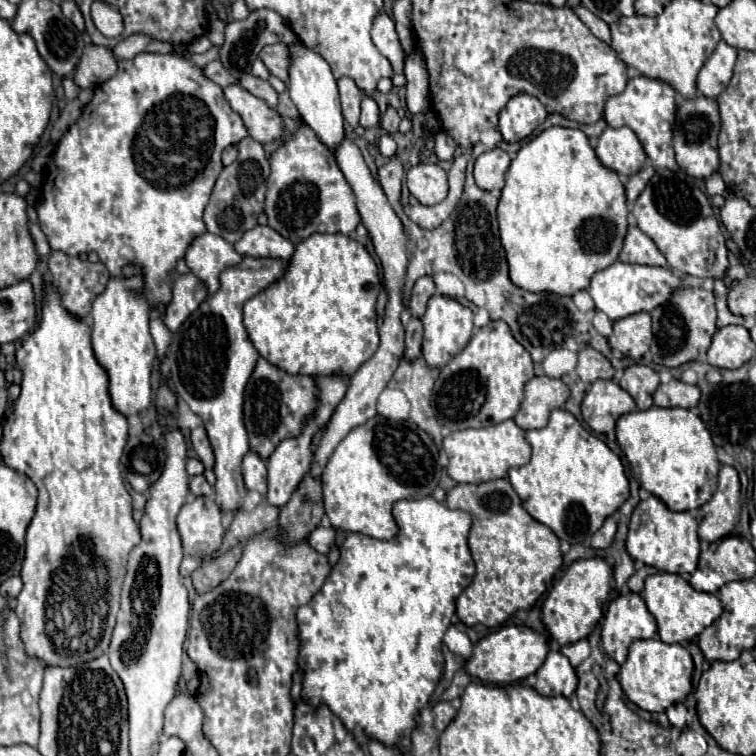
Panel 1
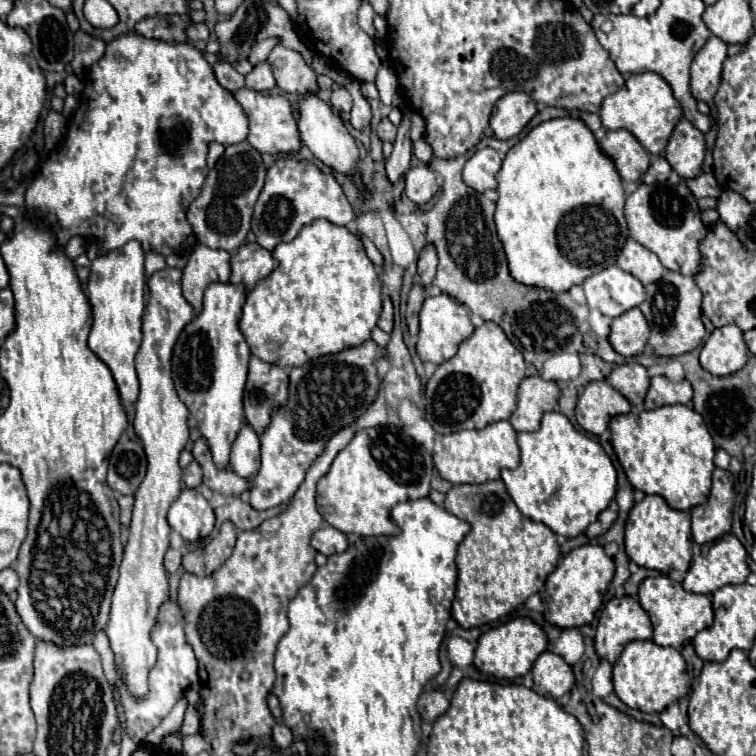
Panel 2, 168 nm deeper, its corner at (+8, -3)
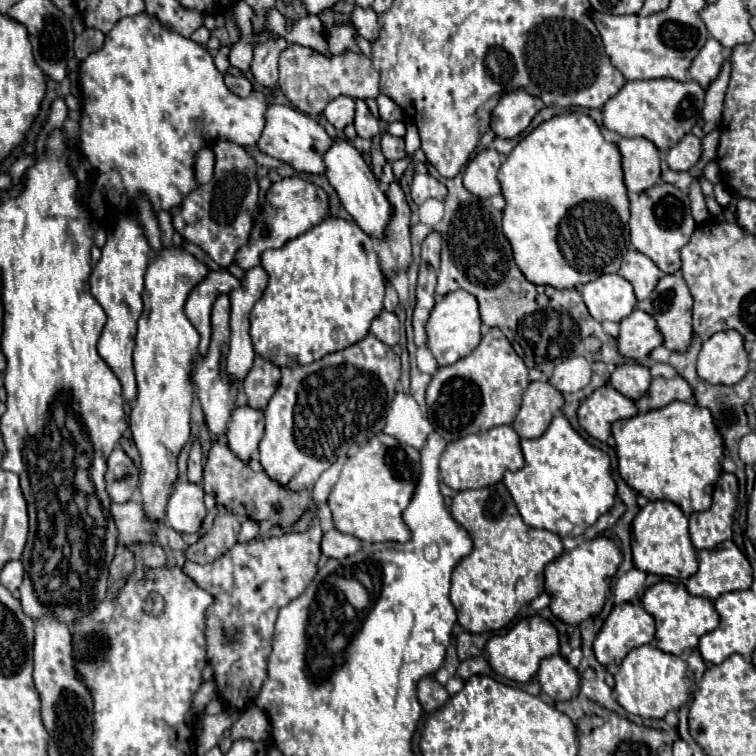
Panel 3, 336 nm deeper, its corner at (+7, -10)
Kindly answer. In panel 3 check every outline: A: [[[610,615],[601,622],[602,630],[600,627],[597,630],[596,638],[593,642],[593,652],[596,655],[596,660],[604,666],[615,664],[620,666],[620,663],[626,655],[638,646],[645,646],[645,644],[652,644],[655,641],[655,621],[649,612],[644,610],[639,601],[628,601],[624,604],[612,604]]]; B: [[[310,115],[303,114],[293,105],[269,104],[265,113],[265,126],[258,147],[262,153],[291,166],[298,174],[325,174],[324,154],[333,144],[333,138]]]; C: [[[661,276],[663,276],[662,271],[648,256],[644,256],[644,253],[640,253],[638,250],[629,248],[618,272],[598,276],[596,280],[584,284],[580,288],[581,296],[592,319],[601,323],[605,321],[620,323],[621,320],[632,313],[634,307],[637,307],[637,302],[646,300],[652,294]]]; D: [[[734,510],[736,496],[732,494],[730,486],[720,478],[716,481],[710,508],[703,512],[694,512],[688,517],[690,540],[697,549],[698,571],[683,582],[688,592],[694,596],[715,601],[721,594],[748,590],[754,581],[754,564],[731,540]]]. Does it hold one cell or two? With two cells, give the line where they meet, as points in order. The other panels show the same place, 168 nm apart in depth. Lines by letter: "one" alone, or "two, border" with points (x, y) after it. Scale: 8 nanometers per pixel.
A: one
B: one
C: two, border (616, 273), (621, 275), (631, 285), (637, 301)
D: two, border (730, 539), (720, 542), (713, 547), (702, 548), (697, 551)

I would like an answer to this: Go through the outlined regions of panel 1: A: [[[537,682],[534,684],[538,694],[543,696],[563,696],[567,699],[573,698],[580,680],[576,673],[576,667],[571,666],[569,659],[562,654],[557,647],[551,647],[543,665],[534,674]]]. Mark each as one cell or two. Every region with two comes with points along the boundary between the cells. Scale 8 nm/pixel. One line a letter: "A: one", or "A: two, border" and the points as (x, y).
A: one

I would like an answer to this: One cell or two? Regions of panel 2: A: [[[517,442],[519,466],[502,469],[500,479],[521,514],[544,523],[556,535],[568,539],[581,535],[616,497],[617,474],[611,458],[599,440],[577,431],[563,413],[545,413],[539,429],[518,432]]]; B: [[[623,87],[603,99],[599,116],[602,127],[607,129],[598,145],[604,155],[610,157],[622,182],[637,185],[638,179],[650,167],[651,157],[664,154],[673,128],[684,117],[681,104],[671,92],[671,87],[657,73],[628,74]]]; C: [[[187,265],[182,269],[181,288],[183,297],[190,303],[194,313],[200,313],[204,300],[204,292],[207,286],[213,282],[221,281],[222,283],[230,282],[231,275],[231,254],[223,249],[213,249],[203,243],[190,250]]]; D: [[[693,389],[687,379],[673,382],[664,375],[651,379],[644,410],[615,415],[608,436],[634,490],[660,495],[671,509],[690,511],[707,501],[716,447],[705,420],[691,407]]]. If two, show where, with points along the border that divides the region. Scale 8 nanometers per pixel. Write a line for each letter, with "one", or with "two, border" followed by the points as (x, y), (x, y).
A: one
B: two, border (607, 130), (616, 128), (628, 130), (650, 157)
C: one
D: two, border (690, 405), (687, 403), (663, 404), (644, 410)

